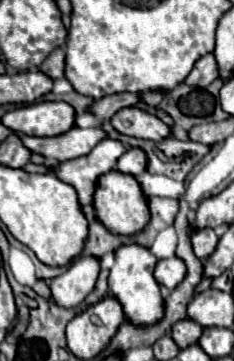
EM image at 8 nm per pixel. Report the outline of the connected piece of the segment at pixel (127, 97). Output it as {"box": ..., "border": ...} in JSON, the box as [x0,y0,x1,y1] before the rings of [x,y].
{"box":[90,93,140,119],"border":[[[116,93],[102,97],[90,105],[90,113],[98,119],[110,119],[114,113],[118,113],[124,107],[134,107],[140,101],[138,93]]]}

